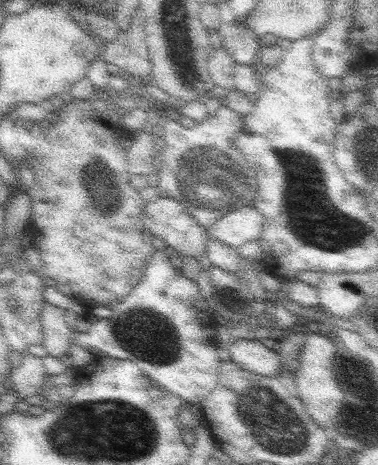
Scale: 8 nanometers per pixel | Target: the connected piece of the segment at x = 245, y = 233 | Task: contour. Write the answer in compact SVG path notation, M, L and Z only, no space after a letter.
M252 204L252 206L244 206L240 210L232 210L232 212L224 214L222 218L218 218L208 228L208 234L212 240L238 250L240 246L244 246L248 242L260 240L262 226L264 226L264 218Z

